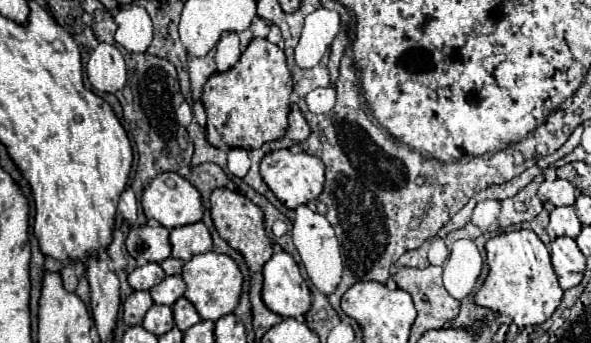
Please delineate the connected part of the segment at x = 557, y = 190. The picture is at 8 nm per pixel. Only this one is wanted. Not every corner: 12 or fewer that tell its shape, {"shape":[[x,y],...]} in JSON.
{"shape":[[565,179],[543,181],[539,199],[573,205],[575,187]]}

